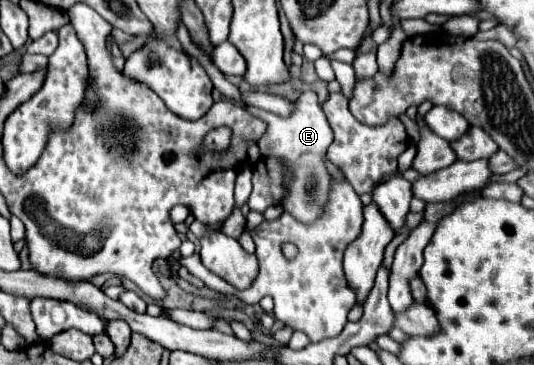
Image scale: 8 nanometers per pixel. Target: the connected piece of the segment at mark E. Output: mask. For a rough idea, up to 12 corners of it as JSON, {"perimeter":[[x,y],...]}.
{"perimeter":[[306,91],[290,117],[246,107],[268,123],[262,157],[286,165],[284,211],[322,217],[332,129]]}

